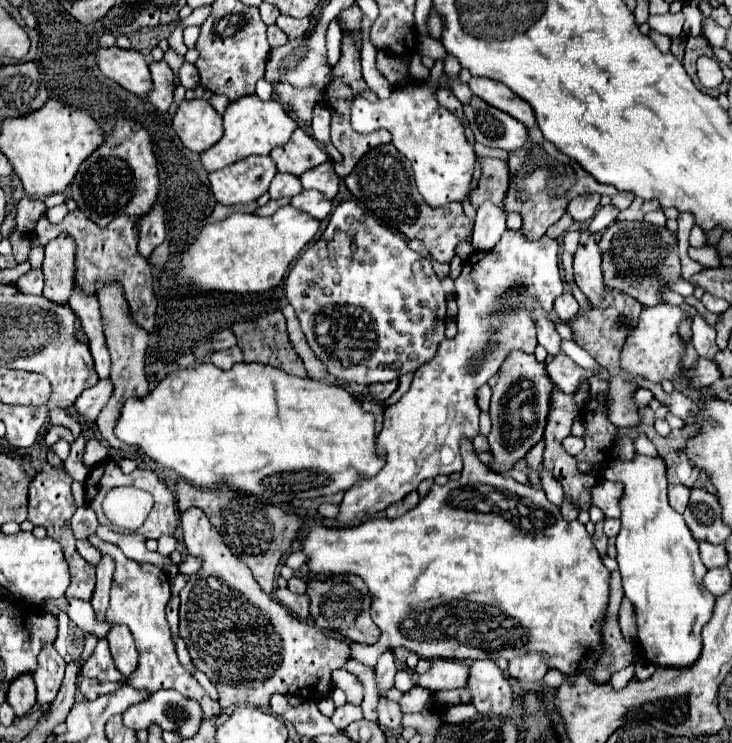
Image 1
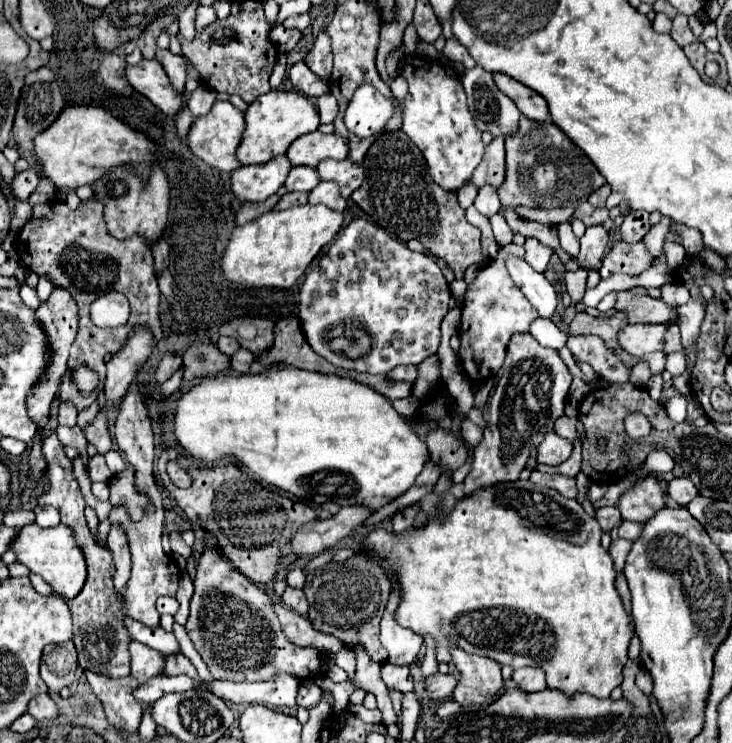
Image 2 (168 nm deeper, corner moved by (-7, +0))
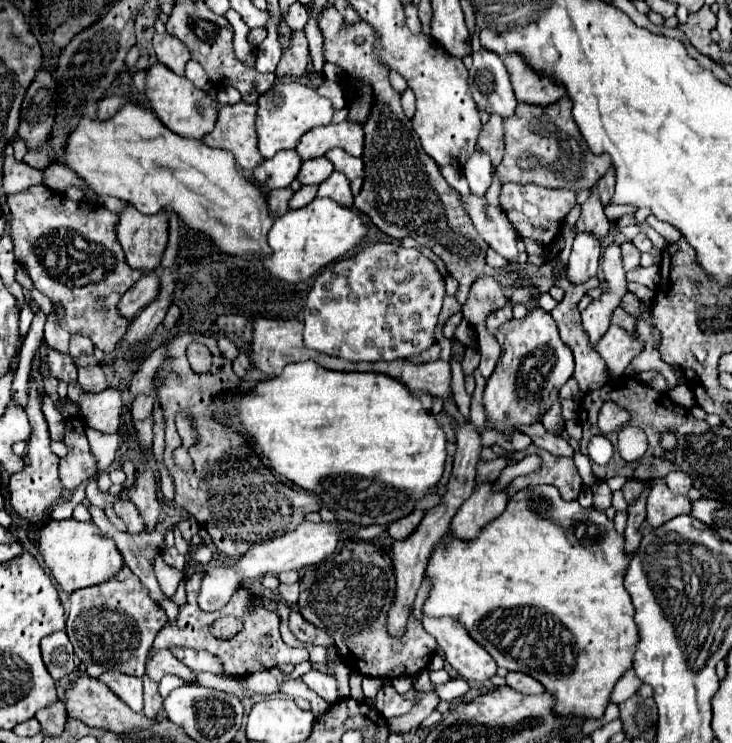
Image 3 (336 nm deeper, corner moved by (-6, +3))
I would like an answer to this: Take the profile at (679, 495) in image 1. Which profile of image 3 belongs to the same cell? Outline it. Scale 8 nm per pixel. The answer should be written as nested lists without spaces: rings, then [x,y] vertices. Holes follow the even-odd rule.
[[[669,472],[665,476],[665,482],[671,488],[671,492],[675,492],[675,494],[687,494],[689,488],[693,486],[691,476],[687,476],[685,472]]]

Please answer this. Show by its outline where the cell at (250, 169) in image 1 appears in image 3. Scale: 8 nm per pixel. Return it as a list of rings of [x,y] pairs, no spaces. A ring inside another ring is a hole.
[[[295,150],[277,152],[273,158],[265,160],[263,164],[259,164],[259,168],[255,168],[253,178],[265,190],[285,188],[297,178],[301,164],[303,164],[303,160]]]

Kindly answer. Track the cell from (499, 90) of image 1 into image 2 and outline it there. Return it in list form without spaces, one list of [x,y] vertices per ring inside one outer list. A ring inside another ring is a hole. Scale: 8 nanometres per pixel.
[[[494,73],[494,83],[506,97],[510,97],[516,103],[516,107],[524,117],[532,121],[546,121],[550,117],[548,103],[536,91],[528,89],[518,81],[512,81],[508,75],[502,73]]]

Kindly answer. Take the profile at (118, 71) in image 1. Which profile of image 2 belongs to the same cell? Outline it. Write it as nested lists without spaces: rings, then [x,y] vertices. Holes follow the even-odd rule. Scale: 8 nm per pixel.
[[[142,59],[138,65],[128,65],[126,79],[138,93],[148,97],[166,115],[176,115],[180,109],[182,99],[172,89],[166,71],[156,59]]]

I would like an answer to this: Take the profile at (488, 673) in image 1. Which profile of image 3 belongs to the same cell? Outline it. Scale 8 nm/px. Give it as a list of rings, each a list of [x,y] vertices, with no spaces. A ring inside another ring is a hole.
[[[423,616],[423,628],[437,640],[439,650],[449,664],[471,684],[487,684],[495,676],[497,664],[471,638],[467,628],[457,618],[429,618]]]

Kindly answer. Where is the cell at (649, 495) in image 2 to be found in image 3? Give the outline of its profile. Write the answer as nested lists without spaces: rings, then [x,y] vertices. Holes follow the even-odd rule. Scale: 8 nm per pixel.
[[[655,480],[653,488],[647,498],[647,522],[651,526],[661,526],[675,516],[689,514],[691,512],[691,500],[685,494],[673,494],[665,480]]]

